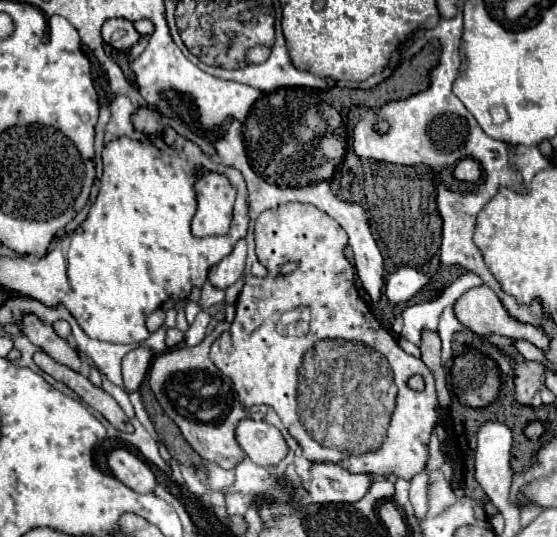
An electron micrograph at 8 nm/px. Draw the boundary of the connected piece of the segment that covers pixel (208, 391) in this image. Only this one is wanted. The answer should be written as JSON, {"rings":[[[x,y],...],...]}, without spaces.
{"rings":[[[218,322],[216,328],[196,346],[180,346],[158,354],[150,366],[148,384],[164,408],[164,412],[178,424],[186,442],[208,462],[216,462],[218,466],[232,470],[238,462],[246,458],[240,444],[236,444],[236,424],[248,414],[232,396],[230,382],[224,380],[222,372],[210,360],[212,342],[228,330],[230,324]]]}

